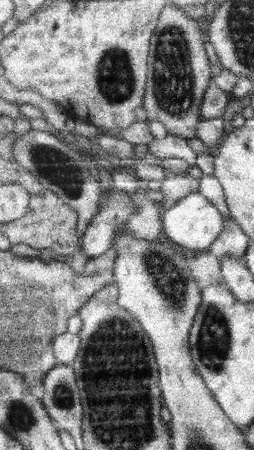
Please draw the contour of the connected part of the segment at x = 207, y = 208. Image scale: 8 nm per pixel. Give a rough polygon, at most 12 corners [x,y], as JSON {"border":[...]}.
{"border":[[198,191],[164,206],[164,235],[192,255],[225,229]]}

